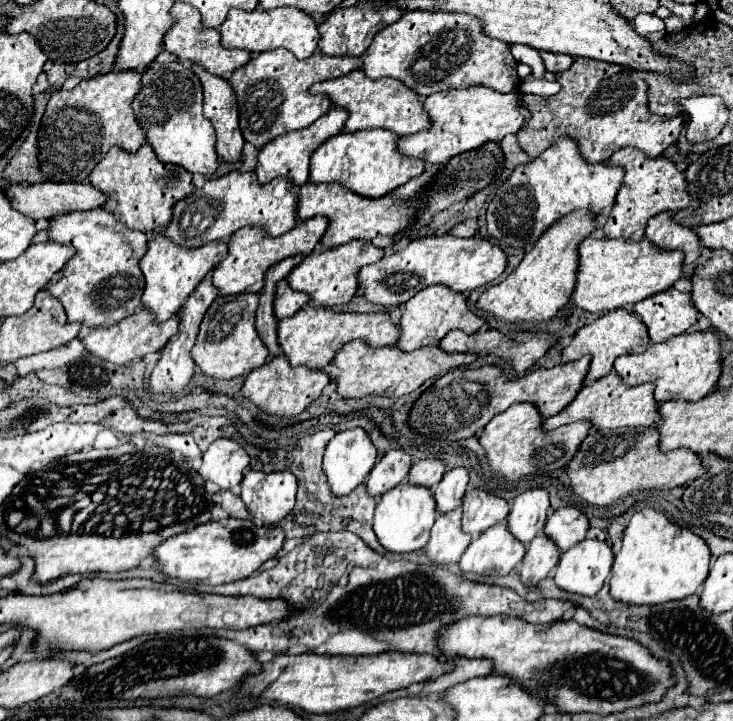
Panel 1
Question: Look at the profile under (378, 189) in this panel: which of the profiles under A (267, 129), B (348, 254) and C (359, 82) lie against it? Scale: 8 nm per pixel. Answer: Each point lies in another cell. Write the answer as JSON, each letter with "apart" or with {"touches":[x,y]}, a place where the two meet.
{"A":"apart","B":"apart","C":{"touches":[372,128]}}

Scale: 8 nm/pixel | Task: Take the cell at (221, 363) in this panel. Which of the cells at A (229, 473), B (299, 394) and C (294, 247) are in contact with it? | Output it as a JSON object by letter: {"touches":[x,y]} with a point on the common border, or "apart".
{"A":"apart","B":{"touches":[256,367]},"C":{"touches":[237,293]}}

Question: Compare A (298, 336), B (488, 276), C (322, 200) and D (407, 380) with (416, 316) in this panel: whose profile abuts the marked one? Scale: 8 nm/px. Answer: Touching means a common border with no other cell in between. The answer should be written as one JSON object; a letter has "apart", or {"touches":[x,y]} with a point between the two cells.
{"A":{"touches":[399,334]},"B":{"touches":[434,285]},"C":"apart","D":{"touches":[414,349]}}

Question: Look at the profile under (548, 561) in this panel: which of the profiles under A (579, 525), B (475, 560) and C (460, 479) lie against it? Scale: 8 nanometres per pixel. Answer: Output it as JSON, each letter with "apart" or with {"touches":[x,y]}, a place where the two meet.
{"A":{"touches":[552,542]},"B":{"touches":[523,557]},"C":"apart"}

